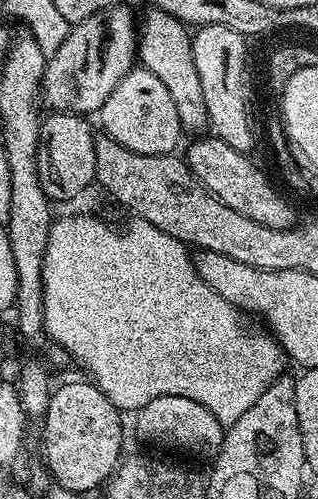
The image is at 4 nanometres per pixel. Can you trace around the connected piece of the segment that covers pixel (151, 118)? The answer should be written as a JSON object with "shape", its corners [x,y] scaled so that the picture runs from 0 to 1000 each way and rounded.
{"shape":[[[421,134],[336,190],[336,206],[311,220],[311,236],[327,273],[362,279],[387,295],[428,307],[487,311],[491,307],[541,309],[544,259],[550,261],[550,228],[538,206],[538,188],[513,164],[475,150],[475,142]]]}

